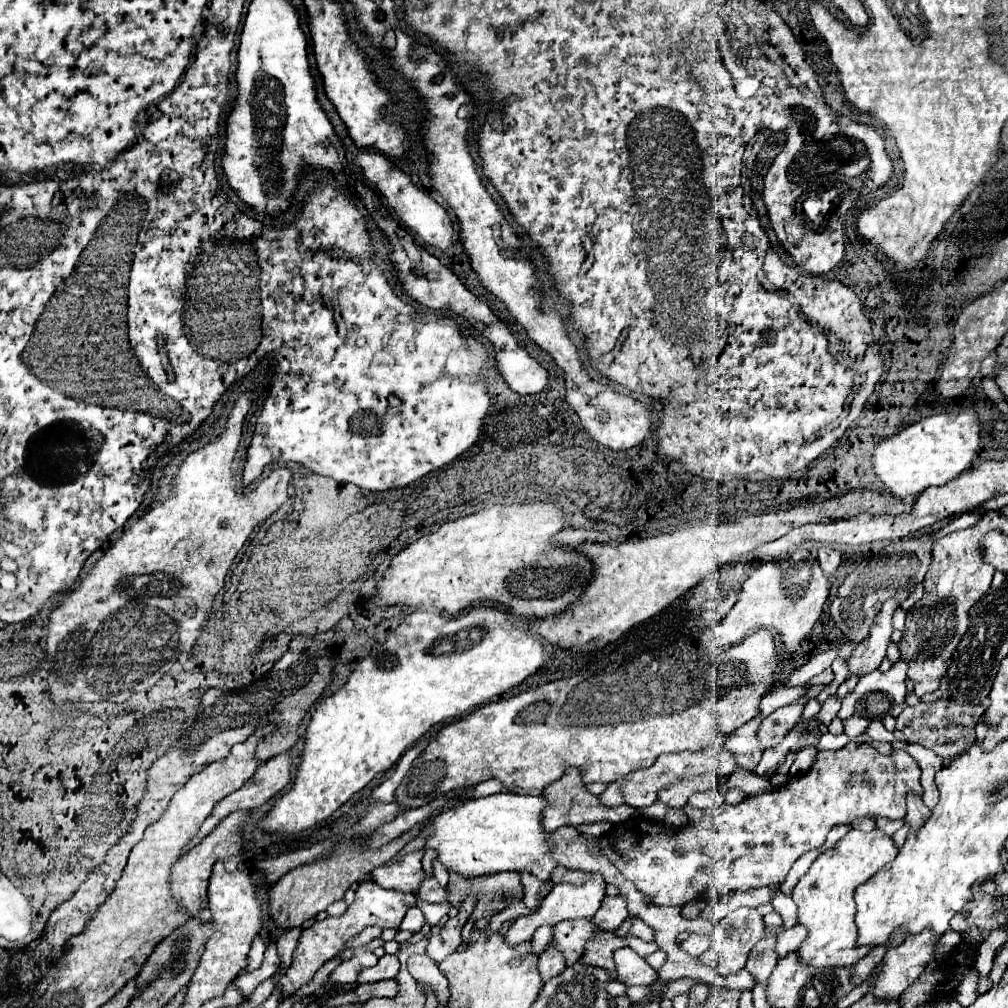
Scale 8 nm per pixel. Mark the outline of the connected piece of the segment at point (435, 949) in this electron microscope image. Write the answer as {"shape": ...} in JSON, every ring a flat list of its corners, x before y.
{"shape":[[468,898,468,900,464,902,464,906,460,908,458,916,448,918,446,924,442,926,442,930,440,930,438,934,432,934,432,936,430,936,426,954,428,954,432,960,436,960,436,962,440,964,444,958,448,958,452,952,456,952,458,944,462,942,462,938,460,938,462,926,468,922,468,916,470,916,472,908,474,908,474,902]]}

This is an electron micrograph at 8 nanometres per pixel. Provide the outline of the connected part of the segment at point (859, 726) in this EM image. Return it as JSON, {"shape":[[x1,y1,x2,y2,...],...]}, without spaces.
{"shape":[[850,716,848,720,844,720,844,732,848,736,858,736,860,732,864,732,868,728,868,720,862,716]]}

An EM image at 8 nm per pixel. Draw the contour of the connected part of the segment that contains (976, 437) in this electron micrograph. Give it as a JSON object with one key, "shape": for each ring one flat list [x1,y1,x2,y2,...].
{"shape":[[974,412,934,414,912,426,884,438,872,452,874,474,900,500,918,496,928,486,940,486,970,468,970,462,980,452,980,422]]}

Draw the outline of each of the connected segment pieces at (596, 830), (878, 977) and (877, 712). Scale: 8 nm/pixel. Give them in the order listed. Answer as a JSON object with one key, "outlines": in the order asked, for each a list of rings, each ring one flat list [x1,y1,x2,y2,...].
{"outlines":[[[609,822,590,823,576,826,576,829,582,833,591,836,601,836,612,829,612,824]],[[920,934,920,938,908,938,908,942,890,948,882,958,882,968,872,972,874,982,868,992,876,1000,898,1000,900,994,924,972,926,964,932,960,936,944,938,942,932,942,928,934]],[[868,694,866,696,866,712,872,716,872,718,882,718,884,714,888,714,888,710,890,710,890,702,884,702,882,698,880,698,880,694]]]}

